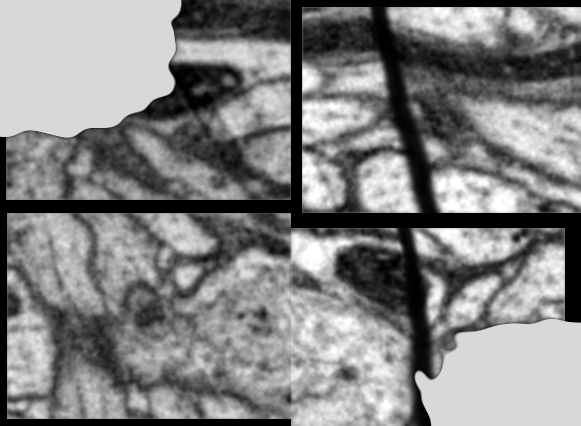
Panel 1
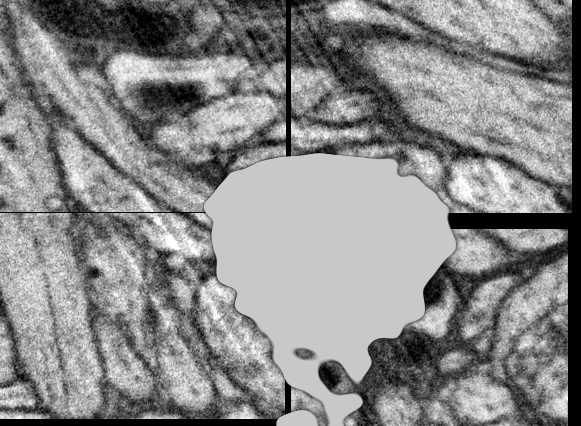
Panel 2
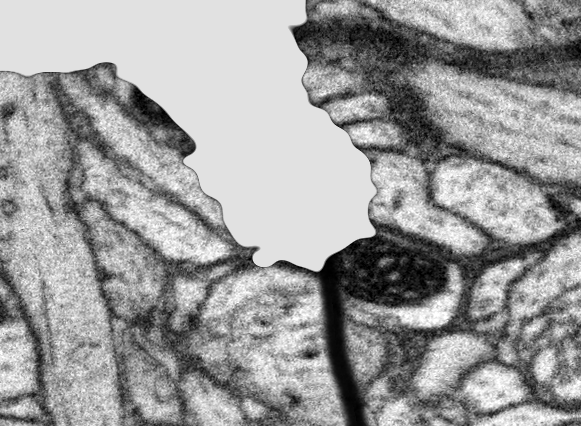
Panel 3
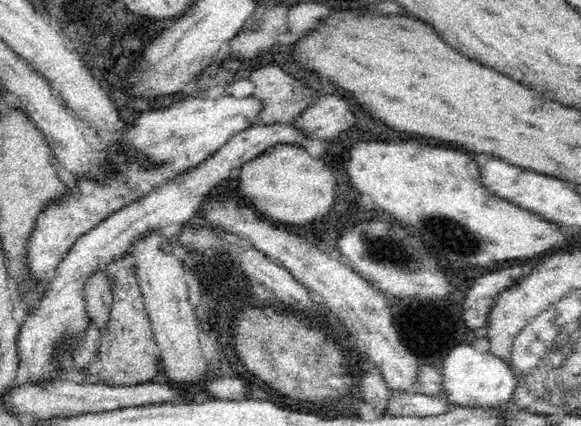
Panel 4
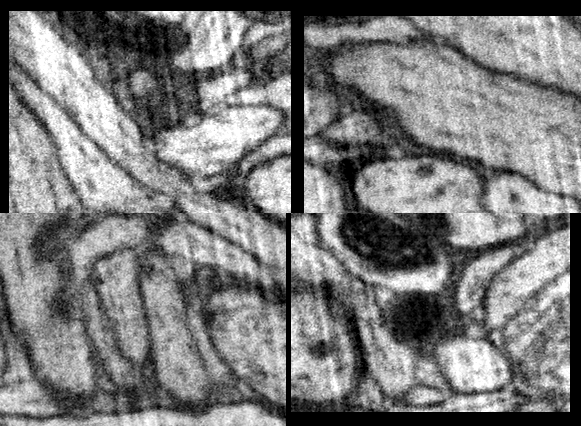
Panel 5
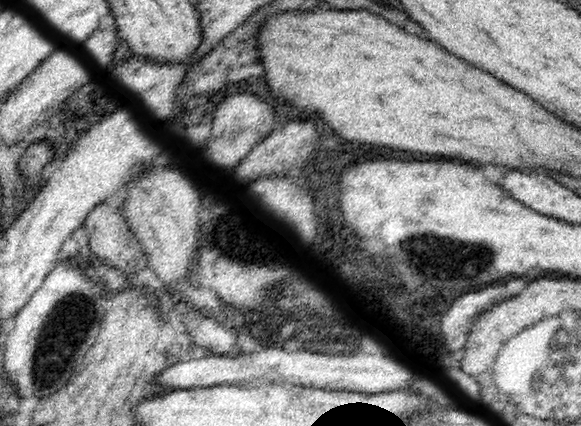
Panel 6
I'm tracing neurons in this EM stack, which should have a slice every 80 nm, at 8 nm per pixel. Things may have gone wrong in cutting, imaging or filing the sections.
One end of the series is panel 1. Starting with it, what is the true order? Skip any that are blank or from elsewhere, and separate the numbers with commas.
1, 3, 2, 5, 4, 6

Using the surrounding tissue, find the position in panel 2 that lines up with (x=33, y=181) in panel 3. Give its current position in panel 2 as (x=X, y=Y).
(x=24, y=181)

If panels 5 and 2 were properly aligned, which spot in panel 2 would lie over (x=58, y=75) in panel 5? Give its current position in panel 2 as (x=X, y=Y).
(x=45, y=63)

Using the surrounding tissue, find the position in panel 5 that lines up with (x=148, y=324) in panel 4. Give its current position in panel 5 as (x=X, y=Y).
(x=143, y=323)

